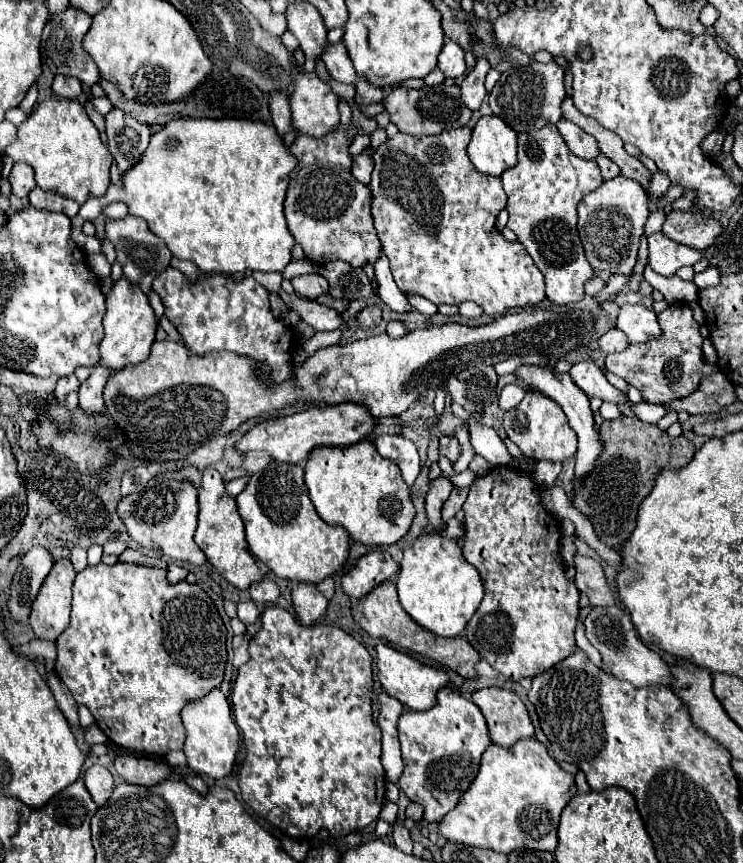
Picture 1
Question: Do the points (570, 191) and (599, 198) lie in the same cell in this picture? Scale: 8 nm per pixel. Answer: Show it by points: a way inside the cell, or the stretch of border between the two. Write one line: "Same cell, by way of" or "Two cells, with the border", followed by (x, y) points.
Two cells, with the border (596, 275), (586, 257), (584, 246), (577, 230), (577, 206), (582, 197), (585, 197), (590, 191), (594, 191), (594, 189), (601, 186), (603, 180)

